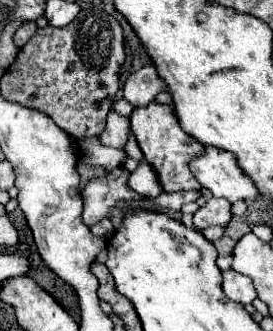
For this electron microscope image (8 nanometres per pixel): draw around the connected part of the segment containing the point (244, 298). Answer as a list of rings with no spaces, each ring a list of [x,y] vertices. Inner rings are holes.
[[[232,269],[224,271],[224,283],[222,283],[222,289],[226,293],[228,299],[240,303],[240,305],[246,305],[246,303],[252,303],[256,299],[256,289],[254,289],[254,283],[250,281],[250,277],[244,277]]]

